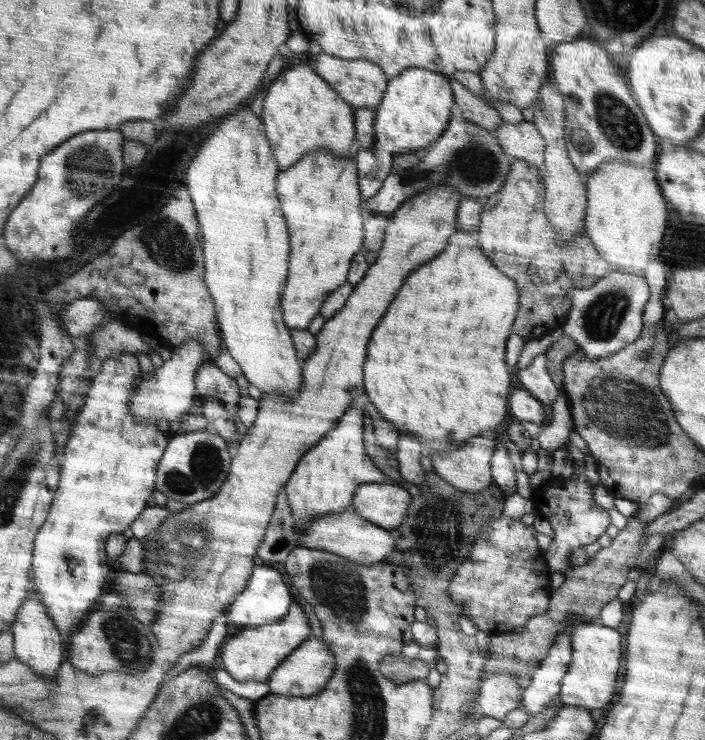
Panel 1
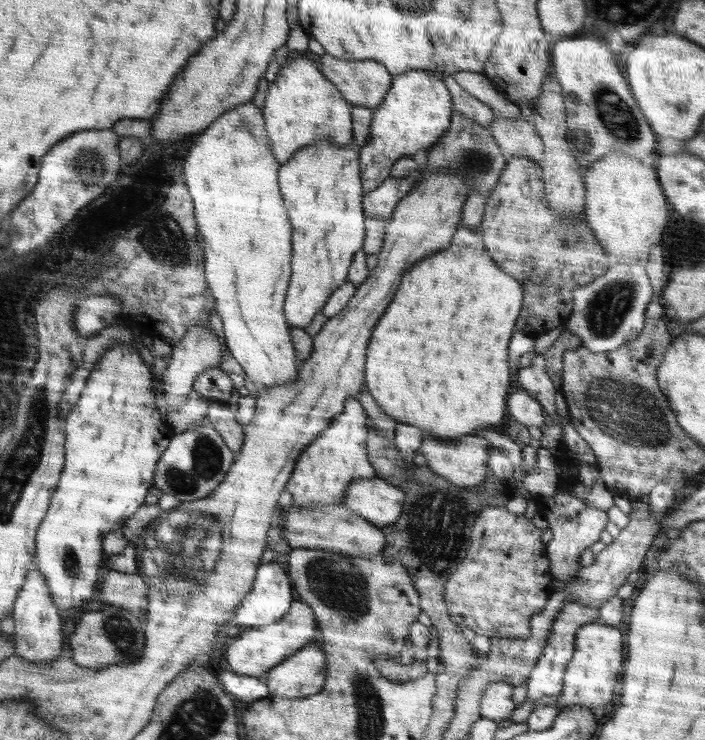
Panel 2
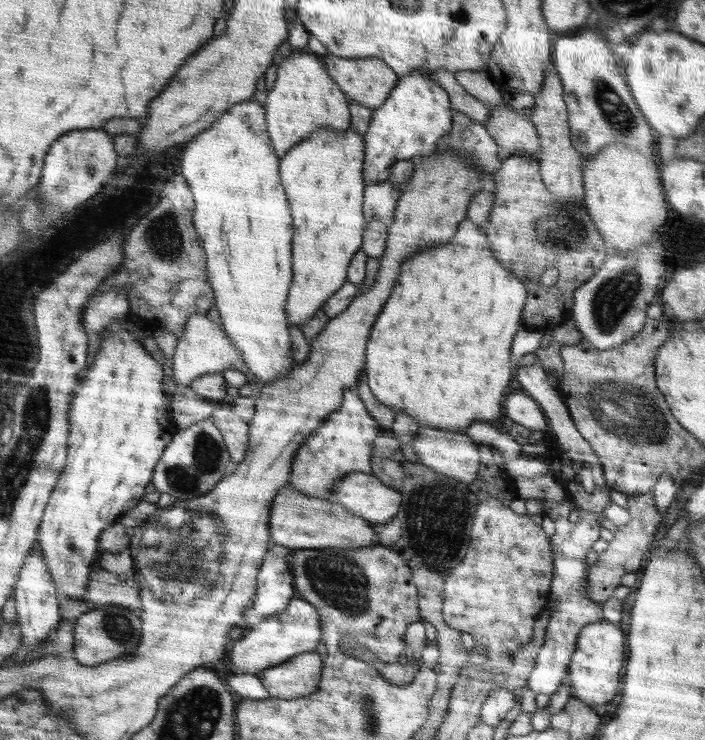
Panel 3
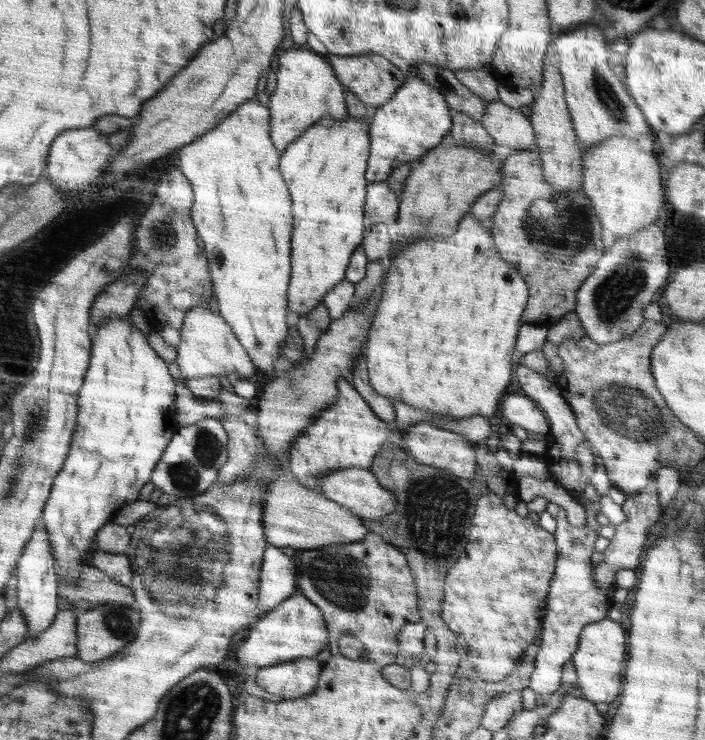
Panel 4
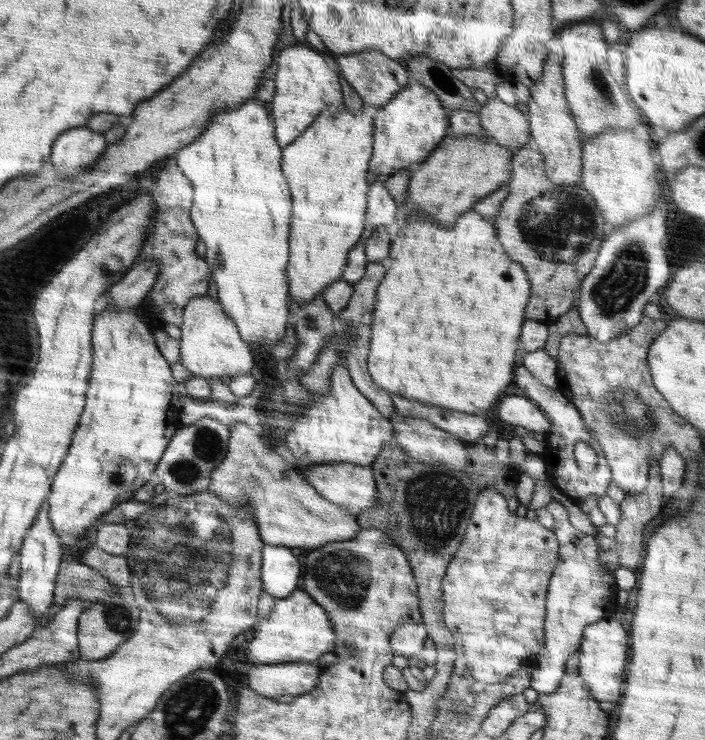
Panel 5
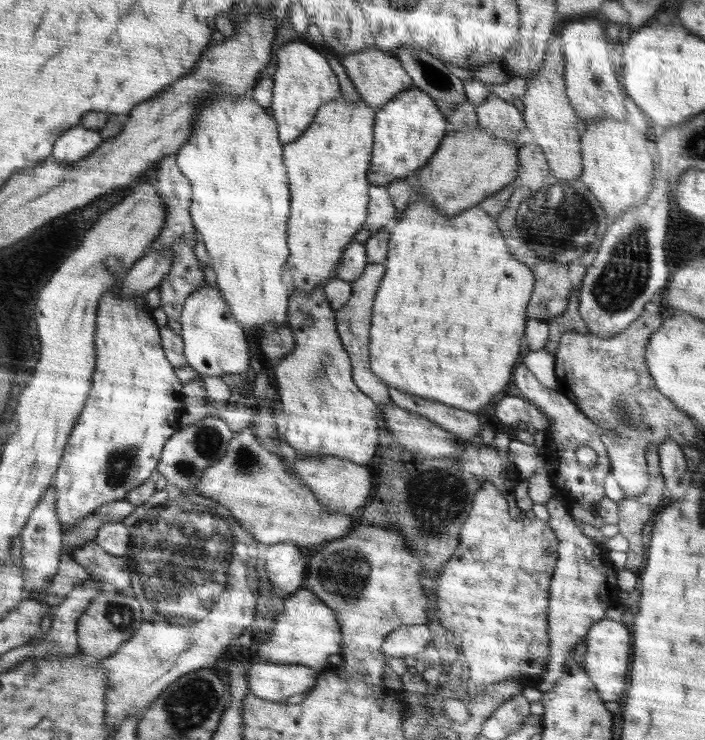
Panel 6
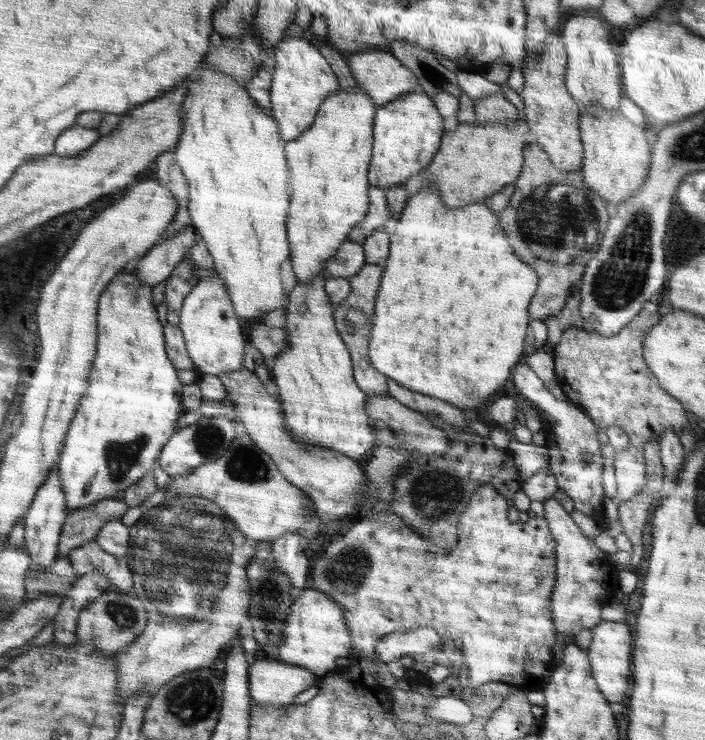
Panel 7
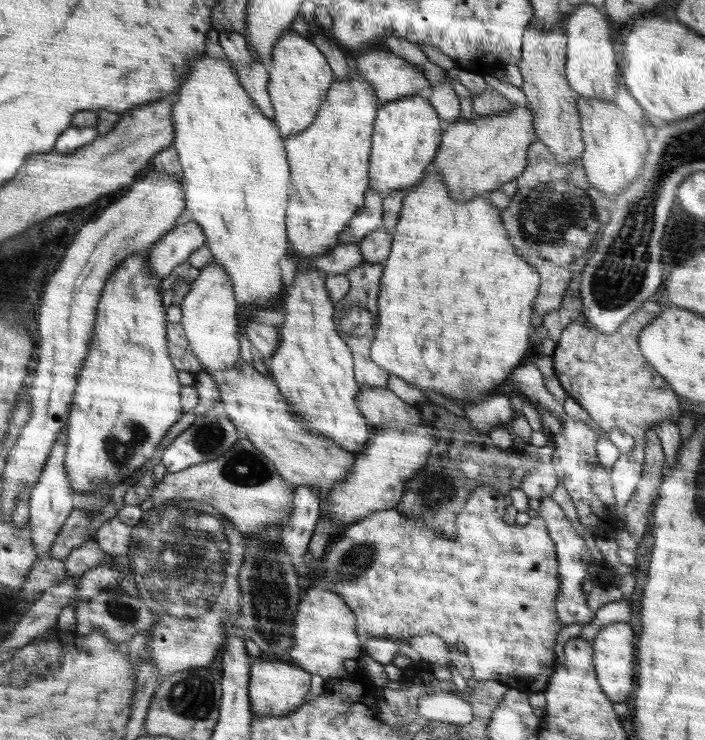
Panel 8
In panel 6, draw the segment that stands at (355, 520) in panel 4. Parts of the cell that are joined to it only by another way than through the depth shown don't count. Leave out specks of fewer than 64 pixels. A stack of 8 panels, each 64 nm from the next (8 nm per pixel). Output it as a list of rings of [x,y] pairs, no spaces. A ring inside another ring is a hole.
[[[250,426],[233,433],[226,455],[200,478],[194,491],[228,508],[234,519],[262,544],[296,542],[300,547],[309,547],[344,538],[355,528],[350,515],[325,510],[312,489],[289,472],[281,456],[259,444]]]

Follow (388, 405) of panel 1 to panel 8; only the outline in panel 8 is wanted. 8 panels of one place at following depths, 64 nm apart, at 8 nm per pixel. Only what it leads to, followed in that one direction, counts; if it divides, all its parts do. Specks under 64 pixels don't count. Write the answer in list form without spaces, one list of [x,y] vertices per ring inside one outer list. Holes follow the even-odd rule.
[[[433,172],[404,197],[391,251],[383,262],[370,358],[390,375],[421,391],[448,396],[454,408],[484,401],[488,392],[510,377],[529,346],[530,328],[536,323],[534,299],[541,277],[532,264],[516,256],[500,213],[486,194],[466,201],[452,200],[442,176]]]

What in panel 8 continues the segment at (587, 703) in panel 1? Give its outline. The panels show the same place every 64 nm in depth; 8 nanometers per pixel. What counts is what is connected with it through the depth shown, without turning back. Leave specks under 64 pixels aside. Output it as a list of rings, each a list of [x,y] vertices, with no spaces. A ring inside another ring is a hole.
[[[627,622],[610,623],[600,628],[593,639],[592,646],[594,646],[594,672],[596,672],[600,688],[612,702],[626,700],[632,692],[637,662],[632,627]]]

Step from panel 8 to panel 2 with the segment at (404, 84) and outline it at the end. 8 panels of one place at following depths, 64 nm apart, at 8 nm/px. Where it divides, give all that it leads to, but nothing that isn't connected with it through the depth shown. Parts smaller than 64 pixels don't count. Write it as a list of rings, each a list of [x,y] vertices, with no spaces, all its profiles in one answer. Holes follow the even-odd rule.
[[[324,53],[318,60],[320,72],[341,92],[342,97],[351,105],[375,110],[387,96],[392,86],[393,76],[384,64],[374,60],[342,60]]]

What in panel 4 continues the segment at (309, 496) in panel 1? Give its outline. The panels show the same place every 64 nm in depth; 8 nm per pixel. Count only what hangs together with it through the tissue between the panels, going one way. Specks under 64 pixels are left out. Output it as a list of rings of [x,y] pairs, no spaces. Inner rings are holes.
[[[338,380],[338,396],[332,406],[328,406],[312,420],[304,432],[293,442],[289,451],[288,469],[293,478],[304,487],[316,490],[315,486],[321,477],[348,468],[369,470],[375,455],[380,451],[383,442],[392,441],[392,432],[399,429],[393,424],[380,420],[368,402],[356,392],[349,380]]]

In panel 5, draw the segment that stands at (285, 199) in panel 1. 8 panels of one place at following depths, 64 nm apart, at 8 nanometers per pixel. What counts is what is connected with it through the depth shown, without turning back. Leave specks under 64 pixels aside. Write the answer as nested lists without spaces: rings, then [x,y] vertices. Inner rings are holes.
[[[328,106],[292,144],[282,149],[282,172],[291,192],[292,226],[290,226],[289,278],[290,301],[296,306],[308,304],[321,295],[324,288],[340,280],[348,260],[348,252],[360,244],[365,230],[369,182],[366,176],[373,153],[373,115],[364,110],[350,112],[346,108]]]

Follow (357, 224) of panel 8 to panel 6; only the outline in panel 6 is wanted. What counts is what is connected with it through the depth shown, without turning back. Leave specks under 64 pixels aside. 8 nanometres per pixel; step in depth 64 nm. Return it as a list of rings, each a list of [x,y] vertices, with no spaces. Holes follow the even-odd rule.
[[[371,185],[368,191],[369,203],[368,212],[363,228],[356,232],[354,240],[360,244],[366,243],[376,232],[386,228],[389,224],[393,225],[398,219],[398,209],[392,203],[389,192],[384,186]]]

